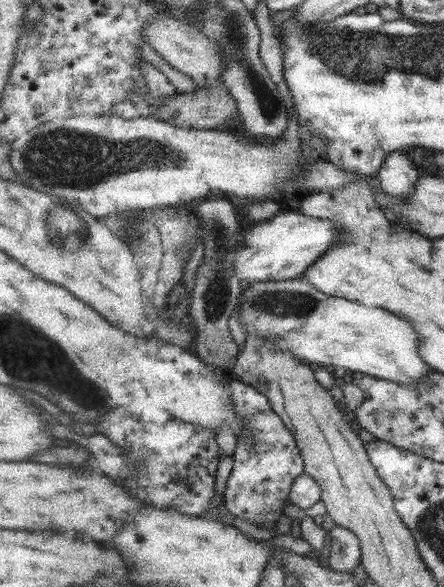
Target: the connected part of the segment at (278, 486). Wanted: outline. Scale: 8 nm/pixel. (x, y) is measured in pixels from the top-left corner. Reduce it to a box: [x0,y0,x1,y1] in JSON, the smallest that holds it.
[223,380,306,531]

